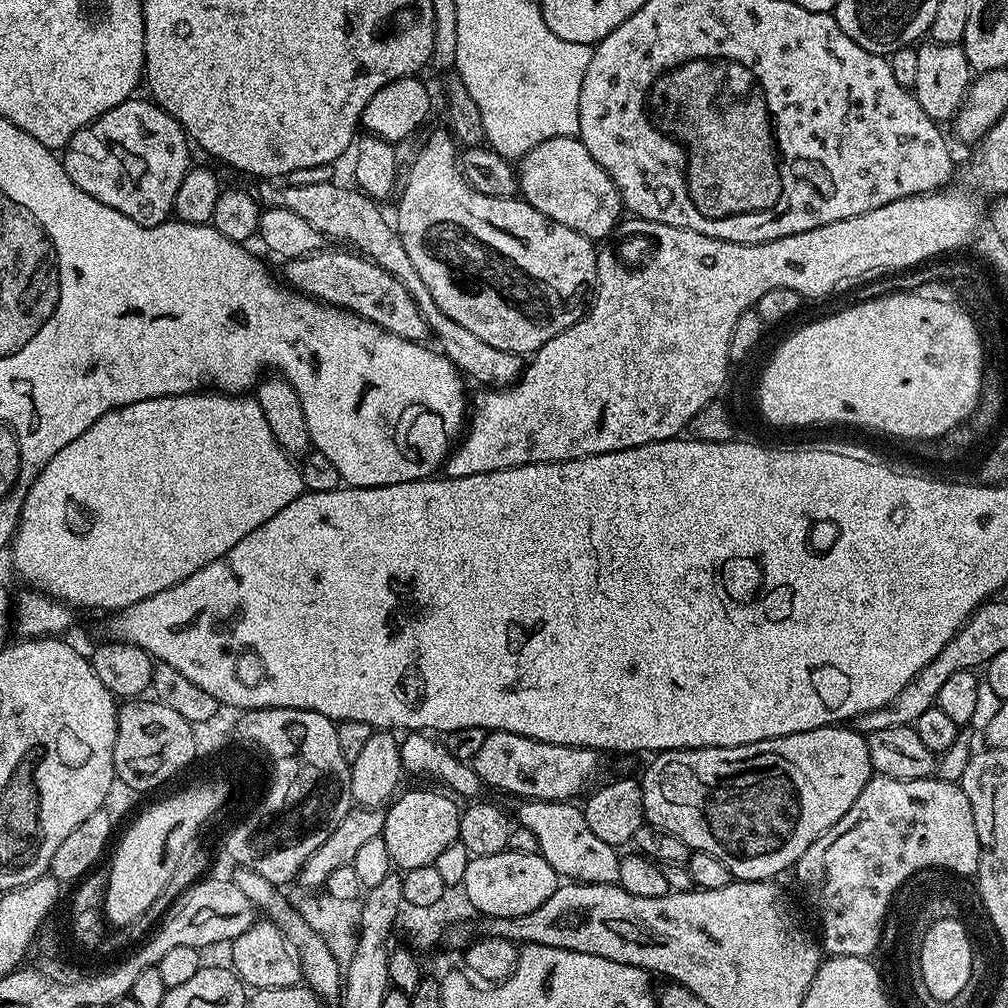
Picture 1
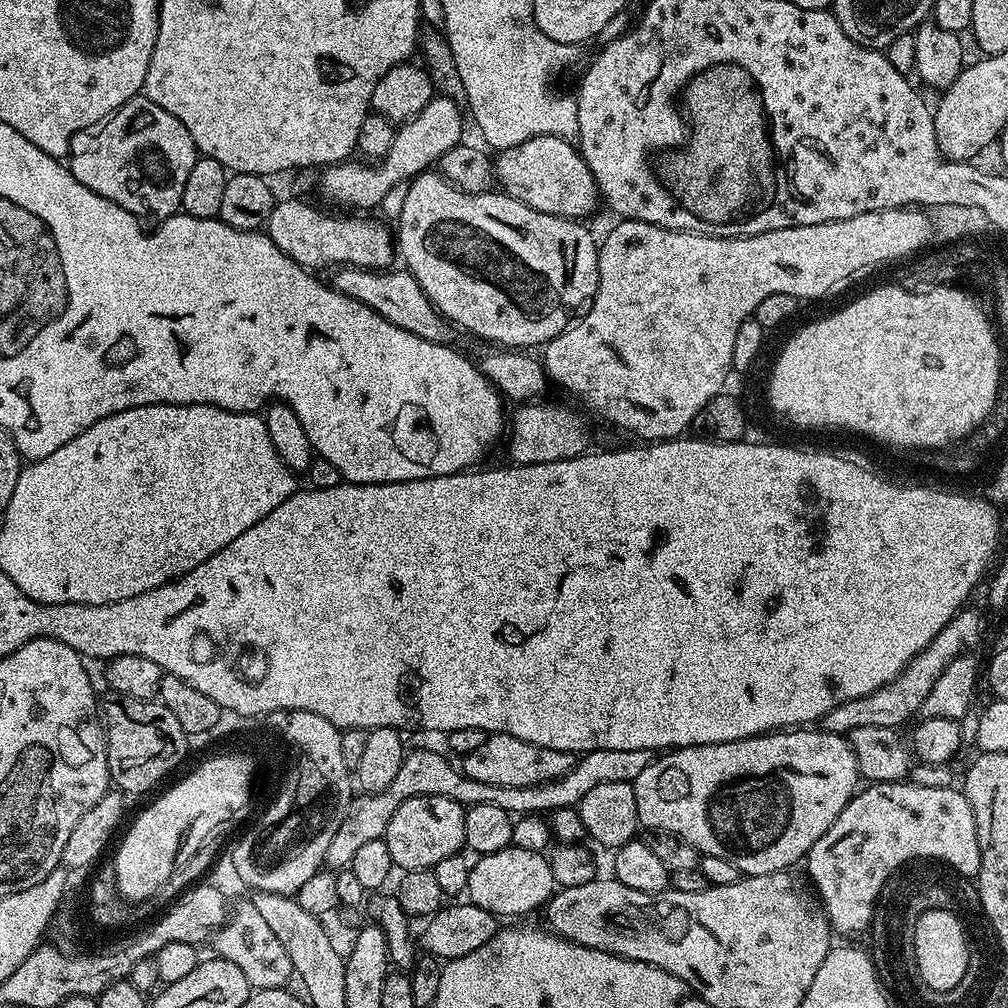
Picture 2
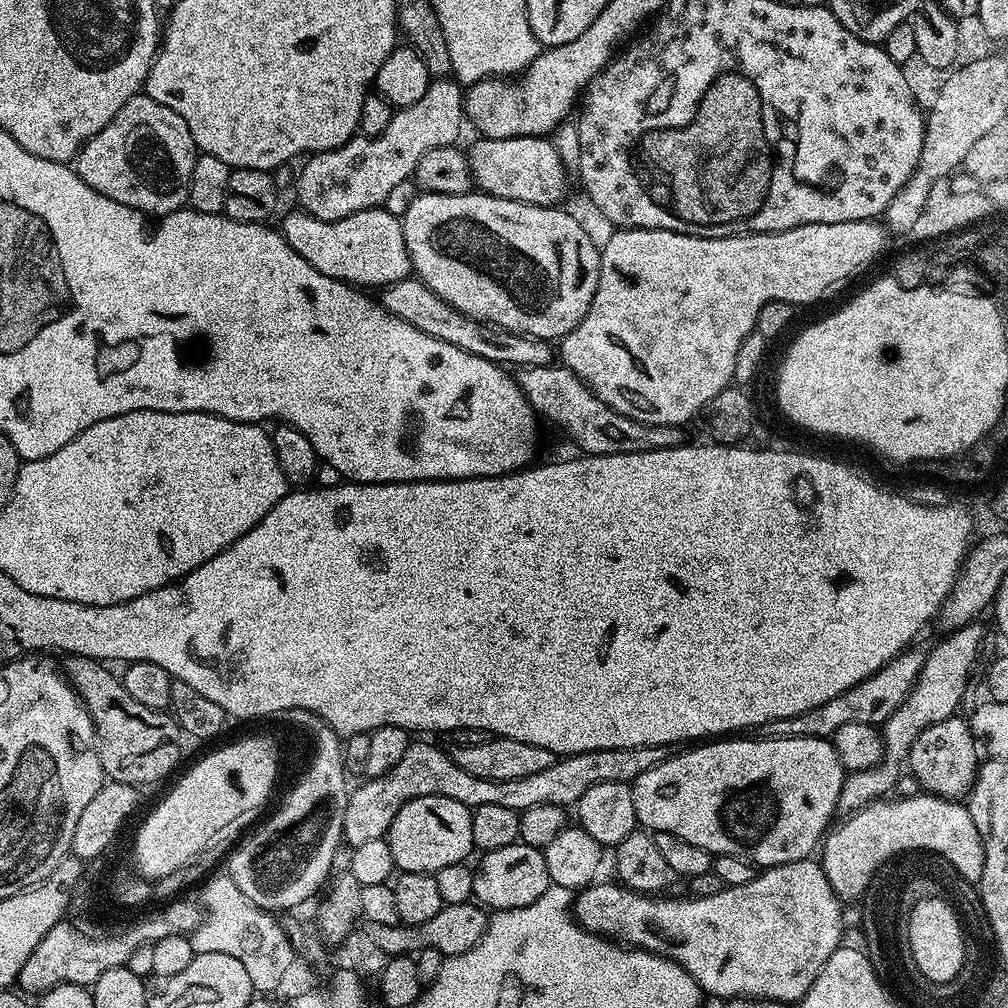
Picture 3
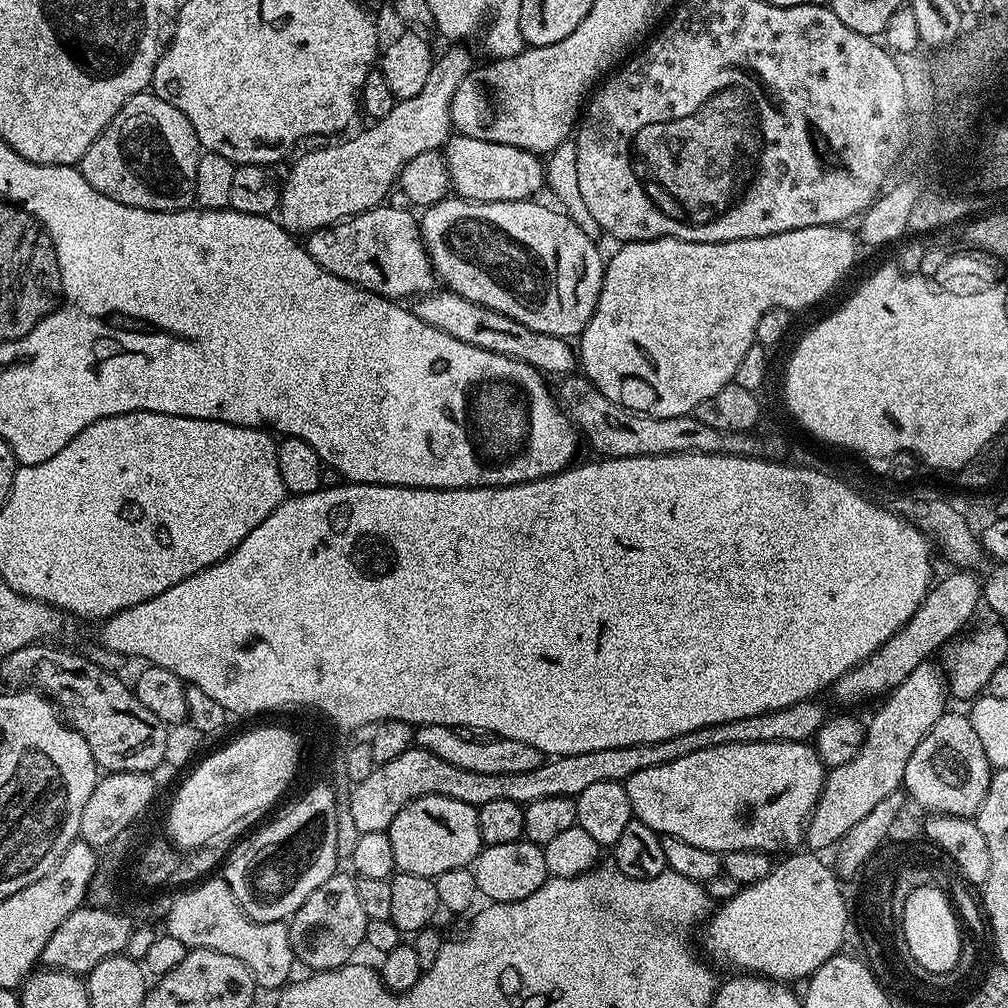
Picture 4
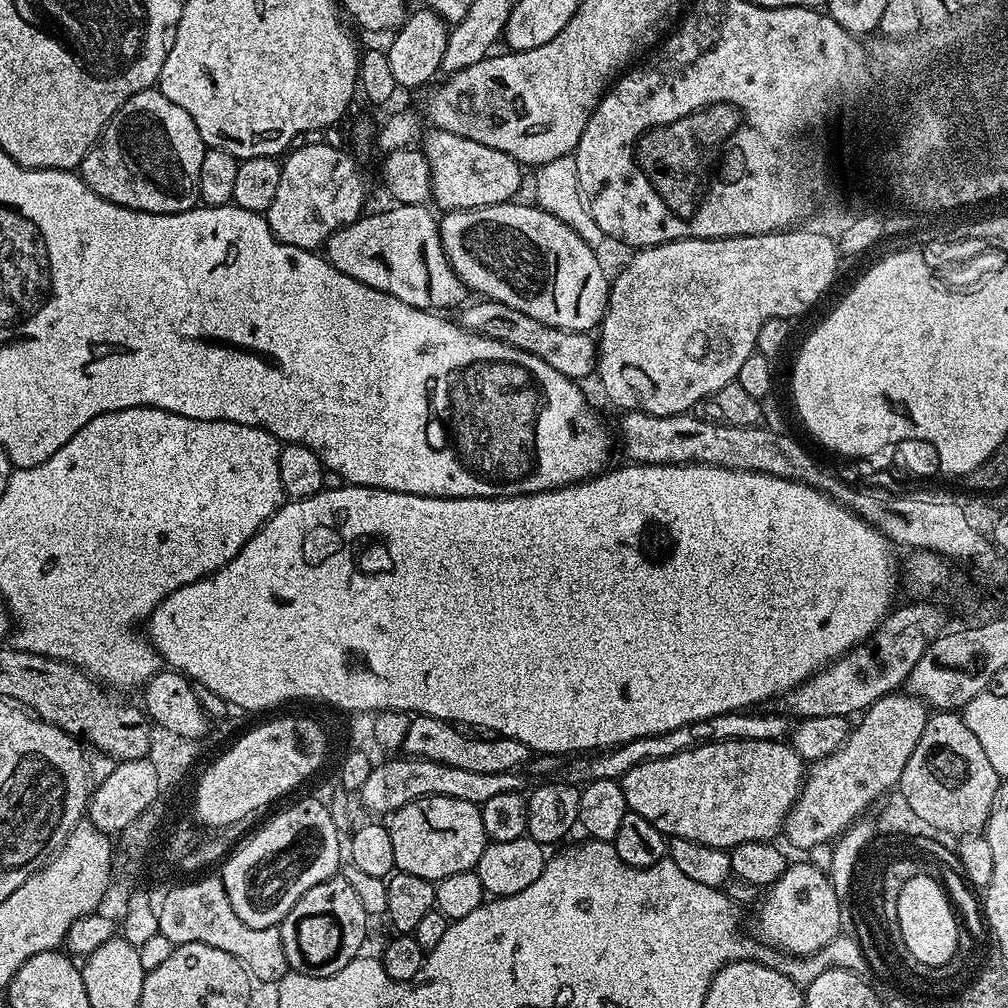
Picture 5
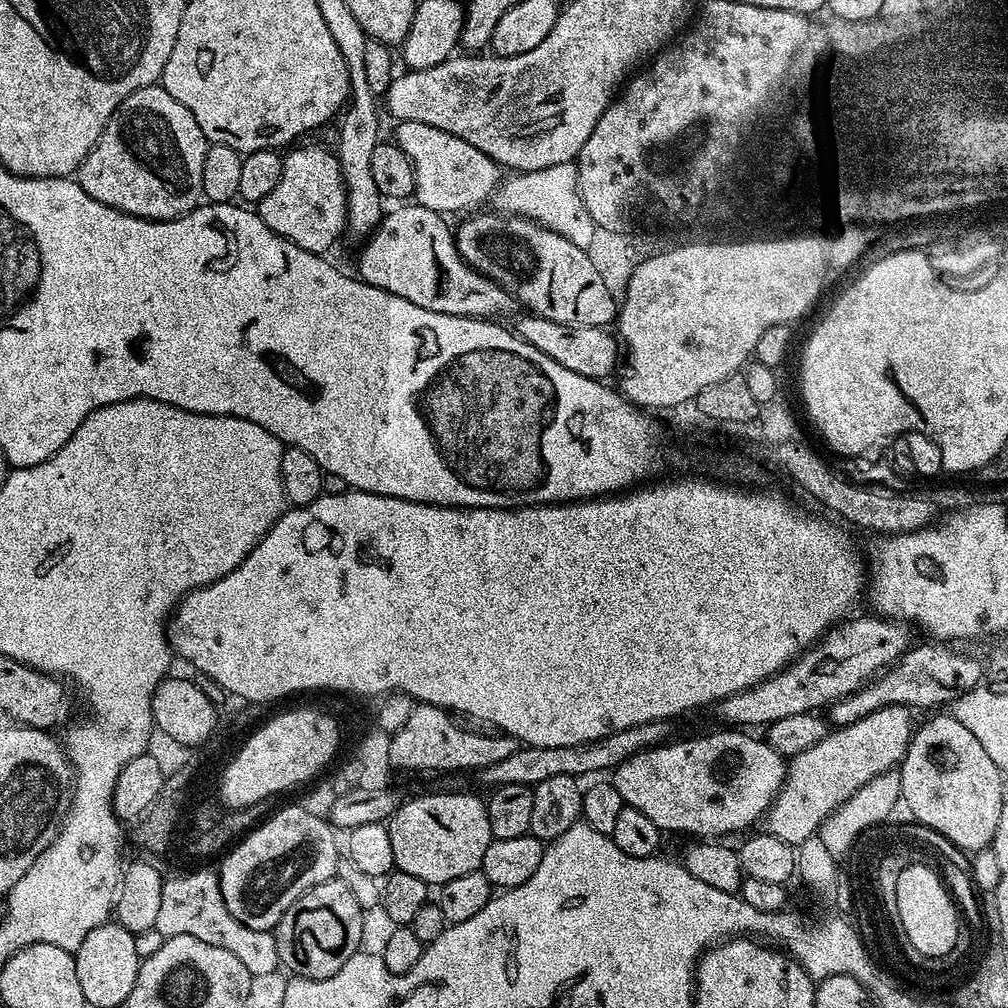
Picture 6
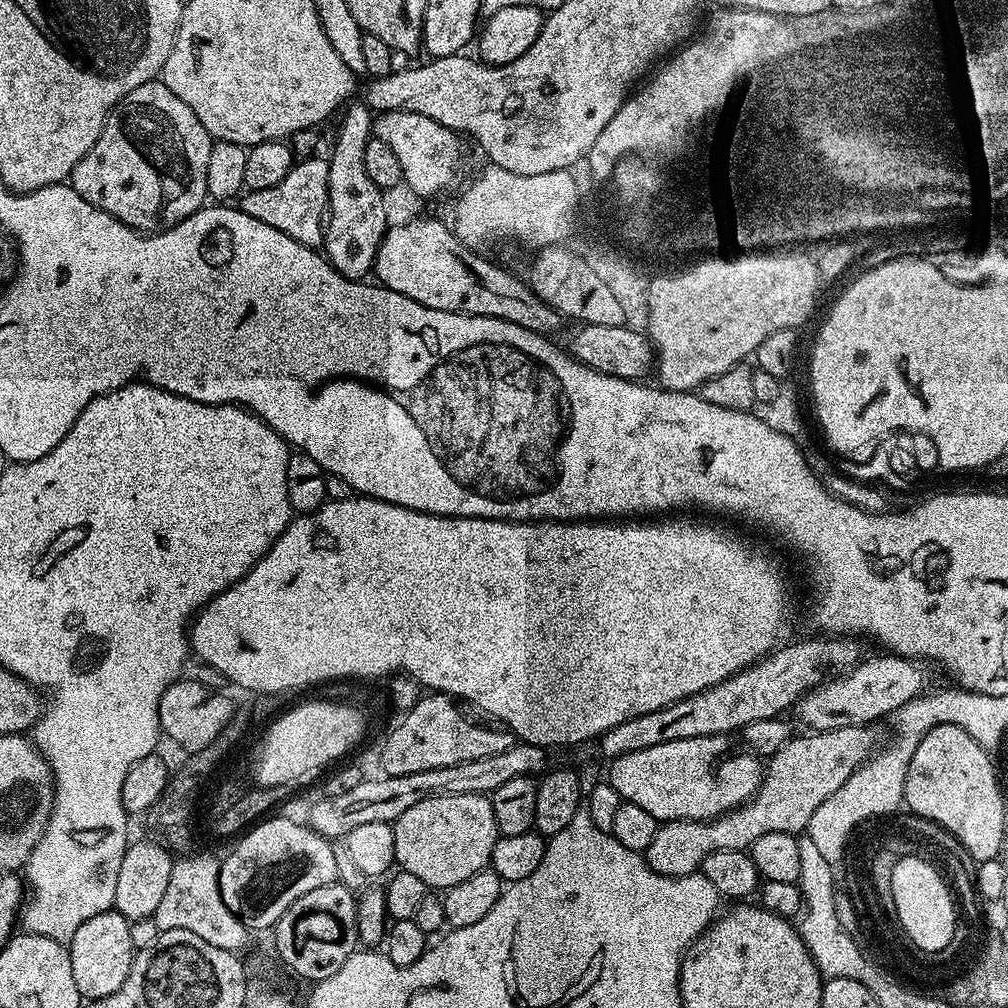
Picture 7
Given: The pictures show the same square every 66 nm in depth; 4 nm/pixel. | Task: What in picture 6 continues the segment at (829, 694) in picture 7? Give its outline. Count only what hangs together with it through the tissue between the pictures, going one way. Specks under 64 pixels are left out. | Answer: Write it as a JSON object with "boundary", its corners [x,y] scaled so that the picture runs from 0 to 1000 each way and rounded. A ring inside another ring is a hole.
{"boundary":[[[920,637],[921,639],[913,639],[910,641],[902,642],[901,646],[897,648],[896,651],[893,652],[892,655],[889,656],[888,659],[883,663],[878,663],[876,667],[870,670],[868,675],[863,676],[858,683],[852,683],[849,687],[843,688],[839,692],[835,692],[834,694],[829,694],[823,700],[823,707],[825,706],[825,710],[823,709],[823,714],[826,719],[832,720],[834,718],[842,718],[843,716],[851,716],[851,712],[859,712],[859,708],[867,708],[867,704],[875,704],[879,700],[895,700],[896,702],[902,704],[910,704],[909,702],[925,702],[921,704],[929,704],[932,698],[937,698],[937,700],[943,699],[945,694],[948,694],[952,691],[955,687],[961,687],[963,683],[969,682],[973,678],[974,672],[977,670],[978,663],[974,658],[972,659],[972,655],[968,651],[963,651],[960,647],[951,647],[951,642],[945,641],[940,637]]]}

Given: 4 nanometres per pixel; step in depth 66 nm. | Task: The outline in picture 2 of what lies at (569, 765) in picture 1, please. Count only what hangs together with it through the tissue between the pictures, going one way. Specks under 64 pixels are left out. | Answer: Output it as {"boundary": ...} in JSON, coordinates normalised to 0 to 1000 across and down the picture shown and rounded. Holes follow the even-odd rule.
{"boundary":[[[489,726],[474,744],[458,751],[458,765],[470,772],[470,776],[482,776],[486,780],[534,780],[558,772],[568,757],[568,747],[546,744],[546,740],[530,740],[530,736],[518,736],[518,732],[510,732],[510,728]]]}

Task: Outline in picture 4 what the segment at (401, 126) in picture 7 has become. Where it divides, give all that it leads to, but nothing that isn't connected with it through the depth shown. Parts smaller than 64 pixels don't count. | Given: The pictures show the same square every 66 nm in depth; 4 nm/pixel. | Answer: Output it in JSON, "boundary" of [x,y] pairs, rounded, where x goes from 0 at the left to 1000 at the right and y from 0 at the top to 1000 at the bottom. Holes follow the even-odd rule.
{"boundary":[[[452,133],[438,150],[448,178],[447,189],[455,197],[472,198],[475,202],[522,198],[531,195],[536,186],[541,186],[541,160],[533,152],[523,151],[514,145]]]}

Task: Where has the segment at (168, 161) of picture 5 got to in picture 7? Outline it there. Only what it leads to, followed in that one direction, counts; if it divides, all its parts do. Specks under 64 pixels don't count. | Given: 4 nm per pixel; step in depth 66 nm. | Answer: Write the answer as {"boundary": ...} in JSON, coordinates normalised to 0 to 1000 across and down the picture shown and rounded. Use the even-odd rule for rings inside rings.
{"boundary":[[[156,77],[129,89],[125,97],[107,114],[97,141],[73,165],[69,182],[71,187],[97,208],[117,216],[134,230],[150,232],[164,230],[175,222],[180,222],[188,212],[203,205],[207,197],[204,188],[204,165],[208,161],[208,149],[212,140],[209,133],[196,121],[196,113],[177,97]]]}

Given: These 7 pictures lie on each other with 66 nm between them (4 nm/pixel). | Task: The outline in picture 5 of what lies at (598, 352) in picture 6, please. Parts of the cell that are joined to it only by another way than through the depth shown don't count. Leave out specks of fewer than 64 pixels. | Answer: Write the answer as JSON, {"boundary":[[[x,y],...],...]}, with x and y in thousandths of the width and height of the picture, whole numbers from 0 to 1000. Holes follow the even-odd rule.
{"boundary":[[[479,296],[461,301],[455,307],[454,313],[456,313],[454,314],[456,324],[463,329],[490,335],[494,339],[502,339],[502,343],[510,343],[514,347],[522,347],[522,351],[530,351],[530,355],[538,355],[542,363],[554,367],[554,371],[562,375],[579,379],[586,369],[588,372],[592,368],[593,341],[582,329],[566,329],[558,327],[554,323],[542,323],[534,319],[534,315],[526,315],[526,312],[518,312],[518,308],[510,308],[498,300]]]}

